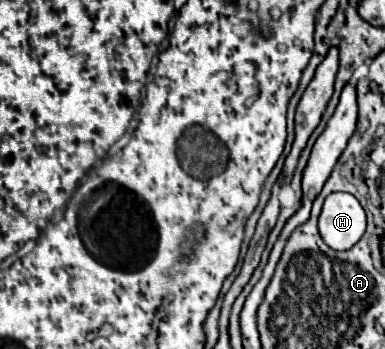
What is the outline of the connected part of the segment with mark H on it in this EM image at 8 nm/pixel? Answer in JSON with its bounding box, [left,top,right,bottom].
[319,192,365,250]

